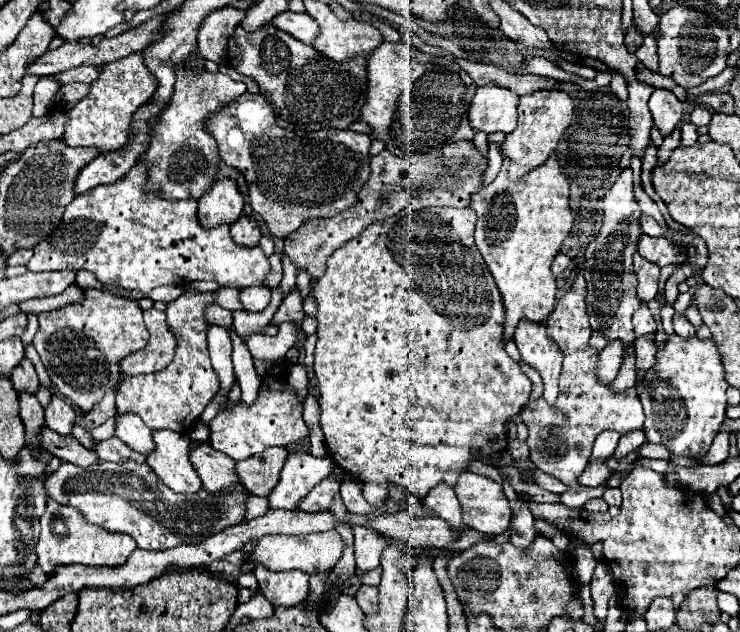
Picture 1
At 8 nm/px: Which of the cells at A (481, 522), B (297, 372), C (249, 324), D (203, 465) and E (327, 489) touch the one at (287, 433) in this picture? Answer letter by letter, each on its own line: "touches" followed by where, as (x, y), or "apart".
A: apart
B: touches (291, 384)
C: touches (251, 334)
D: touches (222, 452)
E: apart

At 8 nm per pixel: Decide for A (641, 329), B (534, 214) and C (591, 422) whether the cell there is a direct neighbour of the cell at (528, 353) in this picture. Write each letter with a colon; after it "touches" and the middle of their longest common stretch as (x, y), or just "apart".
A: apart
B: touches (529, 320)
C: touches (560, 368)

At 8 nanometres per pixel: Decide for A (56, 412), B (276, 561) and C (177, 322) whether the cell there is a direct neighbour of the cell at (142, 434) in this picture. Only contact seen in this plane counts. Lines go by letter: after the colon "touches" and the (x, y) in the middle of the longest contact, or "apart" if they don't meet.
A: apart
B: apart
C: touches (139, 416)

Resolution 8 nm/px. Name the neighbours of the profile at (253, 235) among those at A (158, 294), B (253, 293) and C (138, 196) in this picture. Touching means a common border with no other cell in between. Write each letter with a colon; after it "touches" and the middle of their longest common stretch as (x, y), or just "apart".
A: apart
B: apart
C: touches (238, 242)

